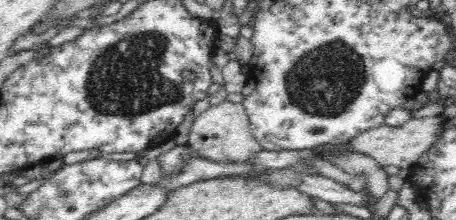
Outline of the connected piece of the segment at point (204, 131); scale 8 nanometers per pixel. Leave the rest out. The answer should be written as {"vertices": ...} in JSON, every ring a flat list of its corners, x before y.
{"vertices":[[222,102,200,113,191,125,187,142,193,152,212,161,245,162,254,159,263,147,253,137,248,114,242,103]]}

